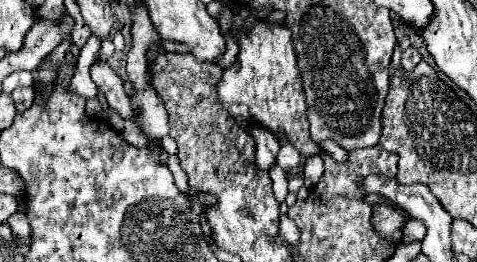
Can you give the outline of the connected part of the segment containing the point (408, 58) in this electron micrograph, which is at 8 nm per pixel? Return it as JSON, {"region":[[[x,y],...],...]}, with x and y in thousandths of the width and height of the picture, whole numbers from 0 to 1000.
{"region":[[[855,183],[855,191],[847,191],[843,198],[843,229],[839,229],[839,244],[843,244],[843,260],[851,267],[851,275],[864,275],[868,267],[868,252],[881,237],[881,206],[876,206],[876,191],[872,183]]]}

